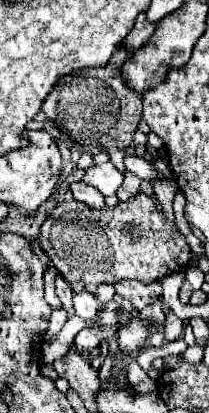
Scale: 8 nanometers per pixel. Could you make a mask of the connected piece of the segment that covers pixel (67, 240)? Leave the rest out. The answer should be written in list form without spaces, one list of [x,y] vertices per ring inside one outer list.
[[[143,192],[135,194],[127,202],[119,202],[115,208],[103,208],[93,210],[87,204],[81,204],[77,200],[61,202],[51,216],[41,226],[39,244],[51,258],[51,264],[61,272],[61,276],[71,284],[73,292],[91,292],[95,294],[97,286],[101,282],[113,282],[115,278],[133,278],[143,284],[149,284],[153,280],[159,280],[163,276],[169,276],[173,272],[183,272],[189,266],[191,260],[191,248],[187,244],[187,238],[177,230],[173,212],[157,210],[157,192],[155,196],[147,196]]]

